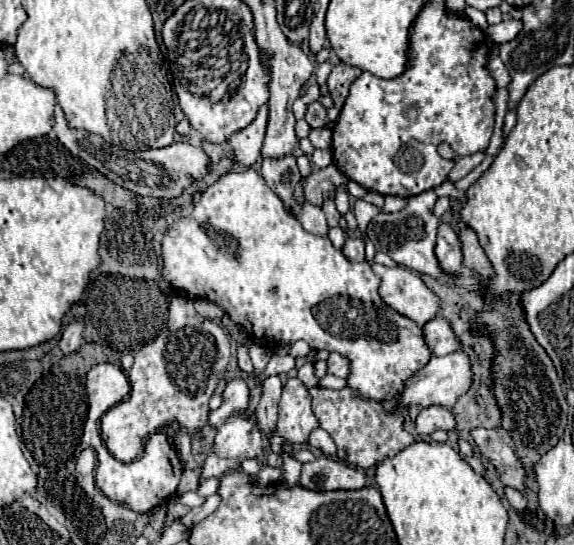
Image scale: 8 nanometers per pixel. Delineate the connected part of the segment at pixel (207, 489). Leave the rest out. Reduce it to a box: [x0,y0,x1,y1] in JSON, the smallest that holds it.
[197,479,219,499]

